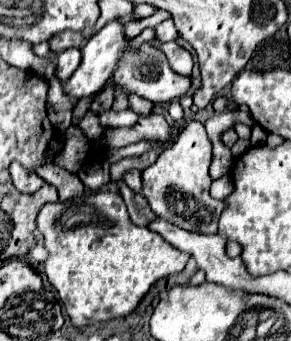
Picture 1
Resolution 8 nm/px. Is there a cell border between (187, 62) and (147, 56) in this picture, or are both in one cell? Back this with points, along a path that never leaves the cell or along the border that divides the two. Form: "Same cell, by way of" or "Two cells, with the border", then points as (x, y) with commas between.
Two cells, with the border (151, 43), (154, 48), (161, 50), (166, 55), (170, 68), (172, 68), (174, 72), (177, 72), (182, 76), (191, 76)

